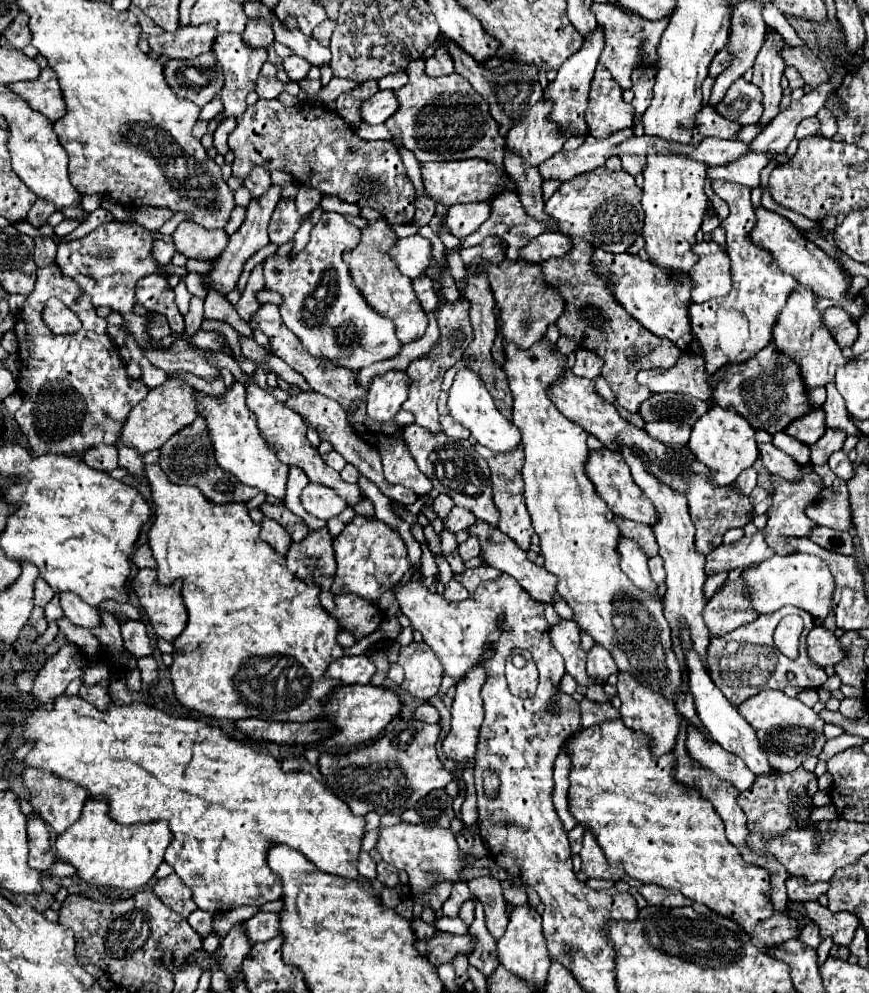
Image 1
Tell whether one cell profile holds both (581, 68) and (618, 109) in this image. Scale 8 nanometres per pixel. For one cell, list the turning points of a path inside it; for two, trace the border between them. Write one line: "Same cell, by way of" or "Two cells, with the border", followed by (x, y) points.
Two cells, with the border (588, 136), (588, 127), (586, 121), (584, 120), (584, 114), (587, 110), (587, 105), (589, 105), (590, 86), (592, 85), (593, 77), (599, 62)

